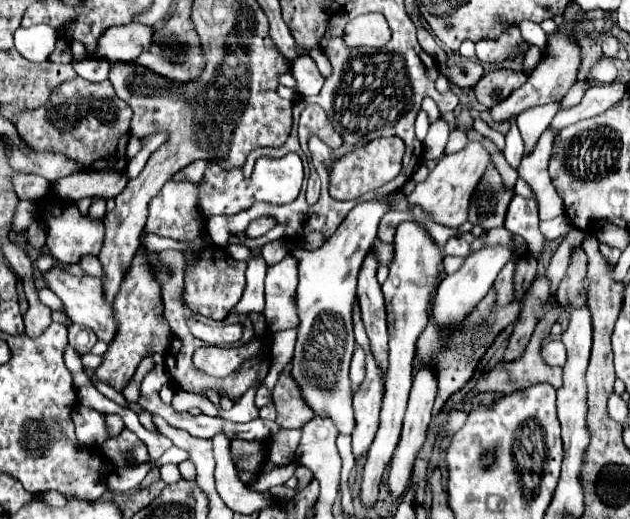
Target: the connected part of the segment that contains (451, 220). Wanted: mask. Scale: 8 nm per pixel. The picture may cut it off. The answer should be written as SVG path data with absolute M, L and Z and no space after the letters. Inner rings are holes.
M469 141L465 149L451 155L443 155L439 159L437 167L429 173L427 181L419 183L417 189L409 195L409 203L421 205L425 211L431 211L433 219L445 227L459 227L467 221L467 207L471 195L491 163L493 157L485 149L485 145L481 141Z

